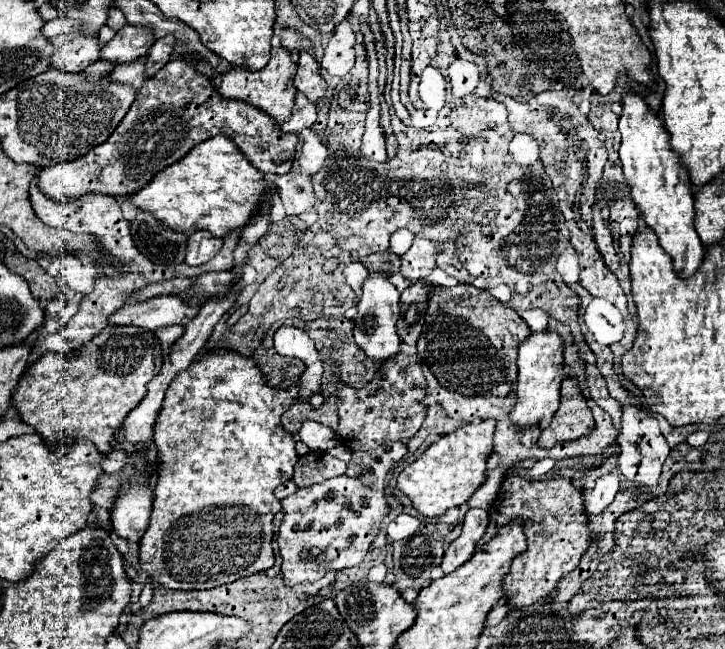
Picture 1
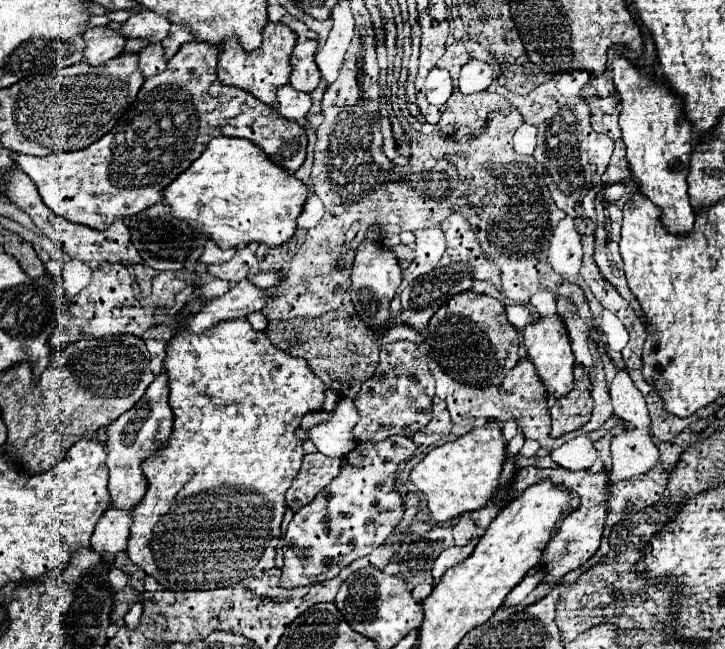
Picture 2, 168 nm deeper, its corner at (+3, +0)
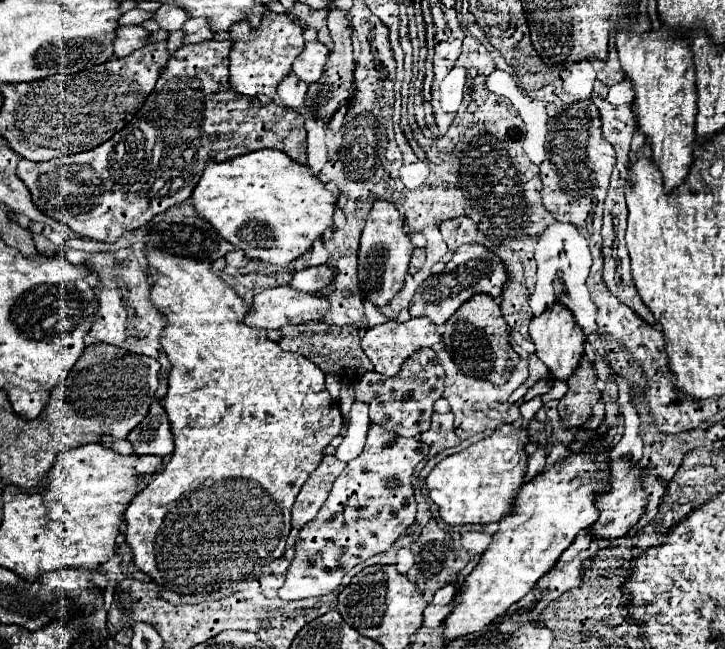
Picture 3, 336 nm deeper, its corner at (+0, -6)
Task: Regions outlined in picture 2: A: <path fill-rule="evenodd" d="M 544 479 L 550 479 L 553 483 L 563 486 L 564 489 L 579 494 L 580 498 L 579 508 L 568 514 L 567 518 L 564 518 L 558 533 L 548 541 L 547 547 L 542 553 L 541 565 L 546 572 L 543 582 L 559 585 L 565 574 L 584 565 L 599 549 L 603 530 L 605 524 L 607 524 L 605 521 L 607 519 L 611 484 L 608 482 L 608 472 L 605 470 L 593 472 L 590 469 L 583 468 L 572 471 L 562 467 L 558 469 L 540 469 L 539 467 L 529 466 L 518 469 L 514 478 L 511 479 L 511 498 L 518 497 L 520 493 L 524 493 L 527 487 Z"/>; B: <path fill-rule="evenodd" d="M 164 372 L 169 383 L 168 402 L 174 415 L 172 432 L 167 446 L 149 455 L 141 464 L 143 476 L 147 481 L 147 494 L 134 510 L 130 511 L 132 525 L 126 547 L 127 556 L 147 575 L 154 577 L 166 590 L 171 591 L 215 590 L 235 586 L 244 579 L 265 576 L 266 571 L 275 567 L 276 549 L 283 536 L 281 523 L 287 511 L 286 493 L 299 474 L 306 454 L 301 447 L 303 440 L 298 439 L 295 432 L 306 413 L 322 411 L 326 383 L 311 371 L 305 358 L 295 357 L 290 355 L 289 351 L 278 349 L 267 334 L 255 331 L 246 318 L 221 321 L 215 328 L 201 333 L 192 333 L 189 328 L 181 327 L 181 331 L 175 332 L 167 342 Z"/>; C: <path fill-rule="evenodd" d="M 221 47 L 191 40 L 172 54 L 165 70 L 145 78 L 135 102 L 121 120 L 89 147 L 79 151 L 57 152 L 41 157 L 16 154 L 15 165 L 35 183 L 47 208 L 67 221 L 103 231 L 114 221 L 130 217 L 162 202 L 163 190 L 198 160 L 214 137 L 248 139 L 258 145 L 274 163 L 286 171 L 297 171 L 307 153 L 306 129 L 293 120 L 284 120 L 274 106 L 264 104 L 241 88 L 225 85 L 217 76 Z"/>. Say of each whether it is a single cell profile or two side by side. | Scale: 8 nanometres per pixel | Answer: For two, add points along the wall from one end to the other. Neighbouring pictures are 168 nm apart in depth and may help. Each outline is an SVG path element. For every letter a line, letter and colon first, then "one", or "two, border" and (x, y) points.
A: one
B: one
C: one

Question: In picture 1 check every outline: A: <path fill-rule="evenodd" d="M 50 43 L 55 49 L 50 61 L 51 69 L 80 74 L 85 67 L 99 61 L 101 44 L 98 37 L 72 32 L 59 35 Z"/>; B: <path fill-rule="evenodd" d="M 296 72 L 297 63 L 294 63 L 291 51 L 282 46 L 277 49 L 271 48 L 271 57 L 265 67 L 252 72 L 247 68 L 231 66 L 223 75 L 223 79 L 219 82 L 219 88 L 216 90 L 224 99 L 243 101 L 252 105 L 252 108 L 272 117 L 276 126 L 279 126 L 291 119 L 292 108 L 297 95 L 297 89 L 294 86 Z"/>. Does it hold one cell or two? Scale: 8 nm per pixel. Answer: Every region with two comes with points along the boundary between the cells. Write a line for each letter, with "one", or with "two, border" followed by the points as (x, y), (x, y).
A: one
B: one

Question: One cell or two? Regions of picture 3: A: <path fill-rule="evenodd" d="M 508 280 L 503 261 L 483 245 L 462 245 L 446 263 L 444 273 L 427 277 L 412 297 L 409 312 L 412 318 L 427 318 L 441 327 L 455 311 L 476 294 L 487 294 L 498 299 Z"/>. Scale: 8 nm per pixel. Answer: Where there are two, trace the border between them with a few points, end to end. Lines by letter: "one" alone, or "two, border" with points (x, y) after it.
A: one

